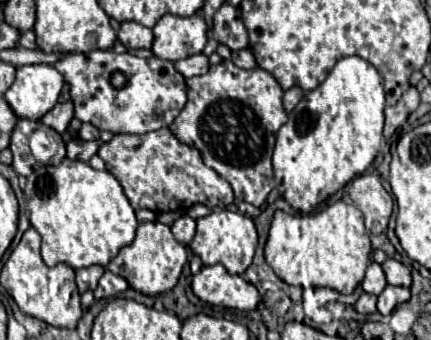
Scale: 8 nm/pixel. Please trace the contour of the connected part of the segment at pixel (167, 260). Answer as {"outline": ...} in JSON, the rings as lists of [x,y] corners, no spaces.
{"outline":[[[152,221],[140,223],[134,243],[130,247],[120,249],[120,253],[110,261],[106,269],[124,277],[134,291],[140,291],[144,295],[160,295],[176,287],[186,261],[186,247],[174,239],[170,227],[160,221]]]}

